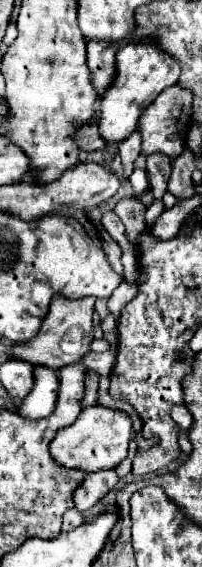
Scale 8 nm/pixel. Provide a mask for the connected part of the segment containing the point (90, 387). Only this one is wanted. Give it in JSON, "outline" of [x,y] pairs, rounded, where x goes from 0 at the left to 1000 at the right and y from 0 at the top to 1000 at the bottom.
{"outline":[[[460,656],[450,663],[431,660],[421,667],[421,698],[411,698],[411,716],[460,716],[480,705],[480,656]]]}

